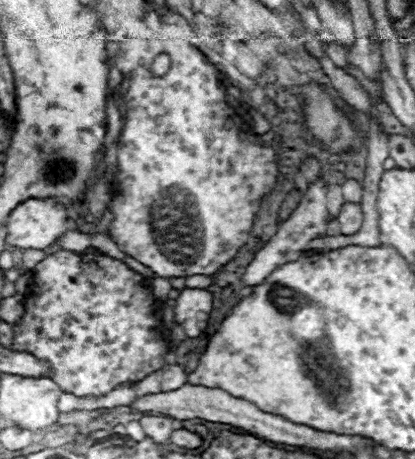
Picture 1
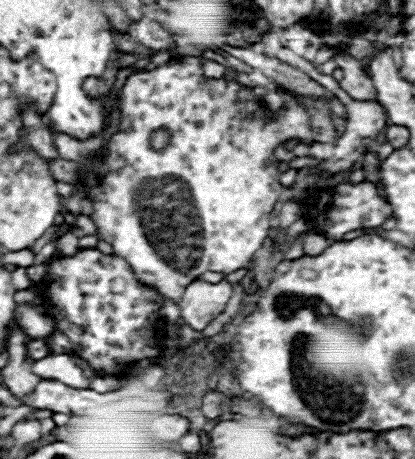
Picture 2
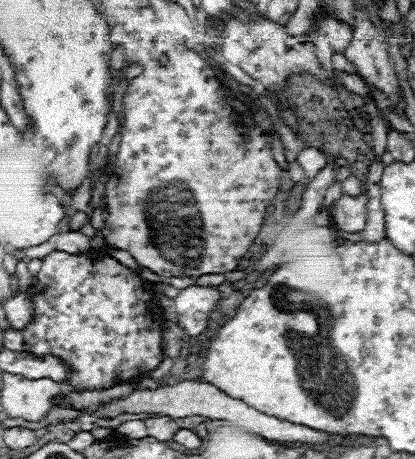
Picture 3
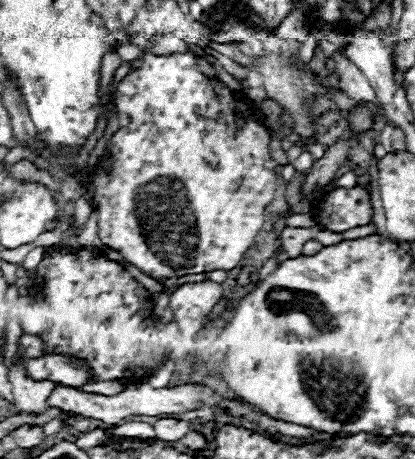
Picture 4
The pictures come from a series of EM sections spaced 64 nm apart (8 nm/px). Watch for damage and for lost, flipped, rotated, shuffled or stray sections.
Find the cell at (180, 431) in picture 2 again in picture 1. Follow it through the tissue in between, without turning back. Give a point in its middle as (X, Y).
(161, 429)

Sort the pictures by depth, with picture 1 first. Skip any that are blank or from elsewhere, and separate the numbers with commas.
1, 3, 4, 2

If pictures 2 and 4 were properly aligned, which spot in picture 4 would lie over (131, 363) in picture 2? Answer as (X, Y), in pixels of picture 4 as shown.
(137, 364)

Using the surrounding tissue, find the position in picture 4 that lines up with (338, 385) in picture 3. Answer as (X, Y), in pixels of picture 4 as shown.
(344, 386)

